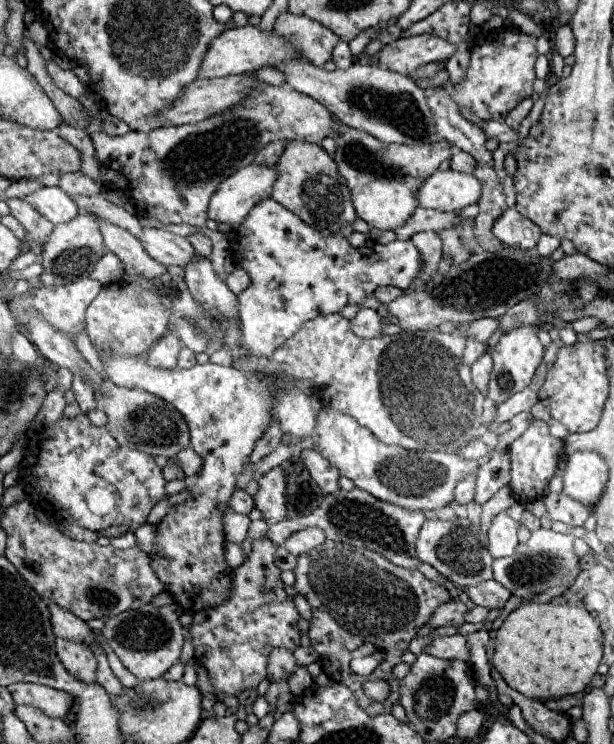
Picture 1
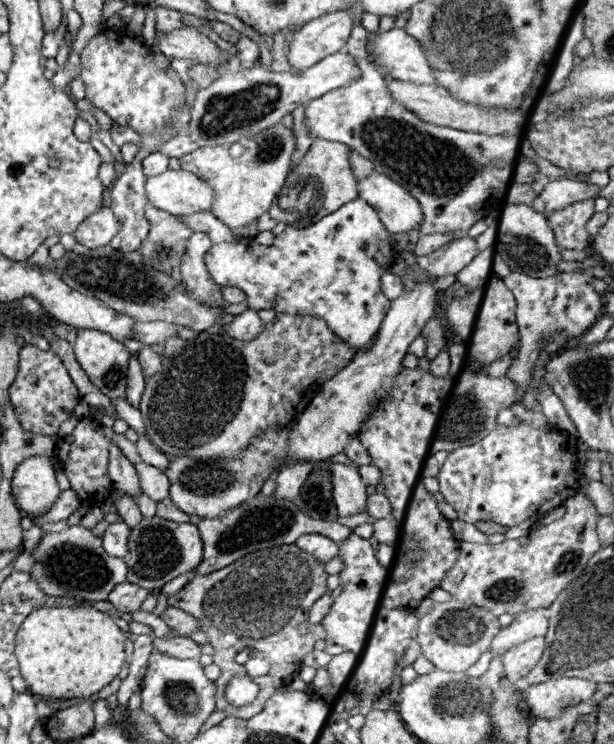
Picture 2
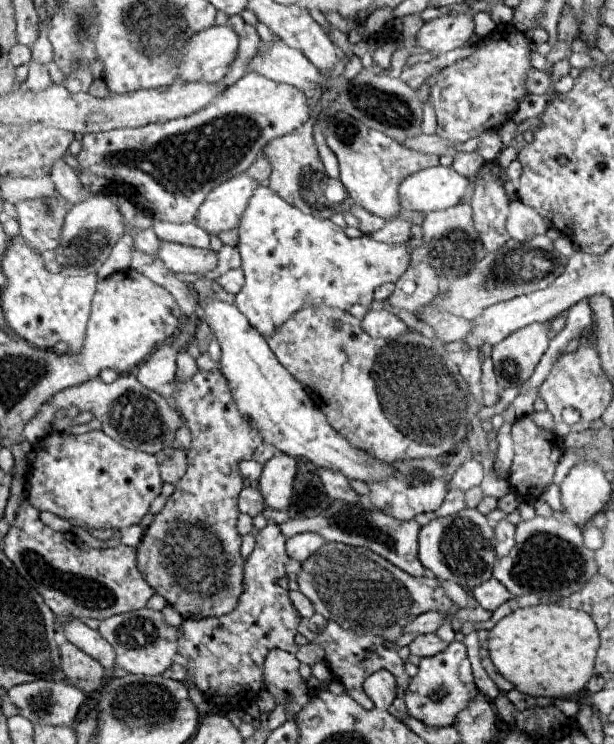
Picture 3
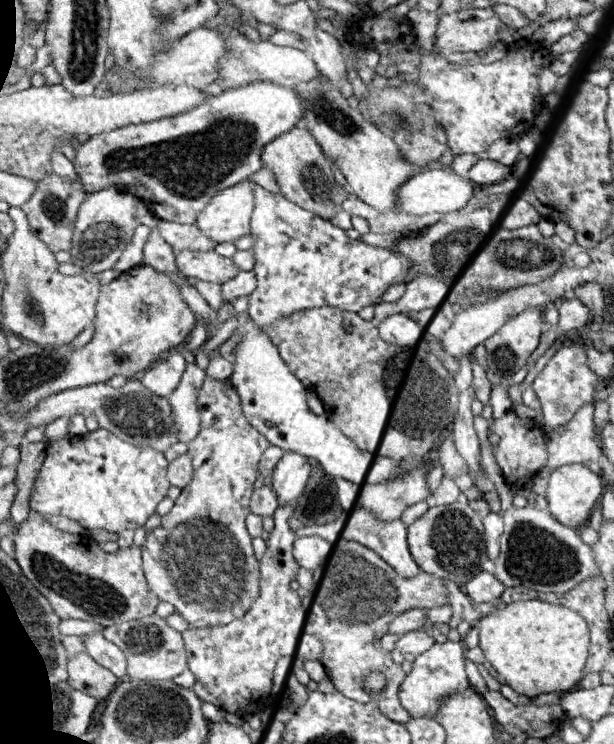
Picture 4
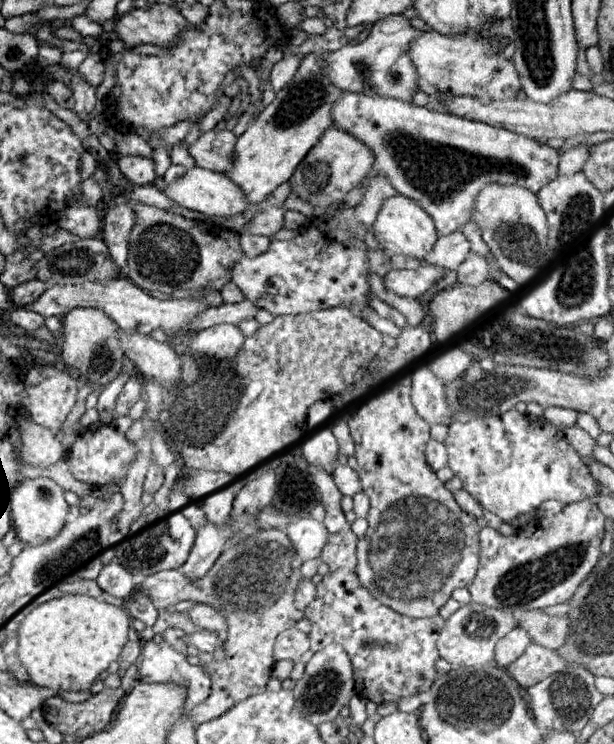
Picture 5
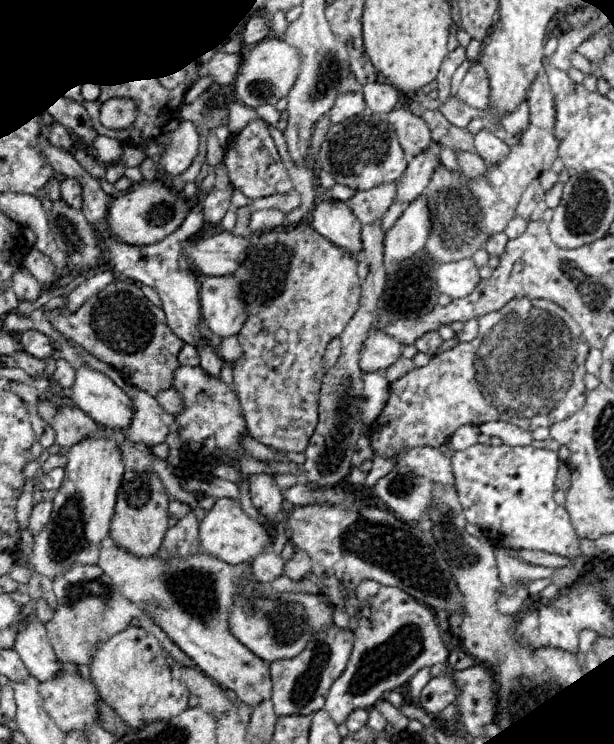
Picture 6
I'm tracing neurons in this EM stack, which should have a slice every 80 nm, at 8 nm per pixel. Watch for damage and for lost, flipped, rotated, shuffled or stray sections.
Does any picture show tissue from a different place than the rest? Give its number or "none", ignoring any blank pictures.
none

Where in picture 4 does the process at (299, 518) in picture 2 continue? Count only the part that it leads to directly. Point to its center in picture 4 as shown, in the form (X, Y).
(388, 539)

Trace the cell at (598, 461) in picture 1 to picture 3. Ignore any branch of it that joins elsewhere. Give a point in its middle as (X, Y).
(585, 491)

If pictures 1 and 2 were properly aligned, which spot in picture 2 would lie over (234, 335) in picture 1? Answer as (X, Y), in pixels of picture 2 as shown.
(391, 339)

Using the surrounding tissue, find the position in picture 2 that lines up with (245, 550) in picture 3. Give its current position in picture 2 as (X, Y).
(380, 555)

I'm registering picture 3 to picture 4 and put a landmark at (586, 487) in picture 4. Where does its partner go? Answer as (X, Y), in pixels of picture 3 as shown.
(595, 491)

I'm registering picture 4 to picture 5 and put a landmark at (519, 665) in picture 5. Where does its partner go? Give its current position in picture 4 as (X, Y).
(102, 677)

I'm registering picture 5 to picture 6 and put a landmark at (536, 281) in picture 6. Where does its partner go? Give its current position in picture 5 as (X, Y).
(355, 605)

